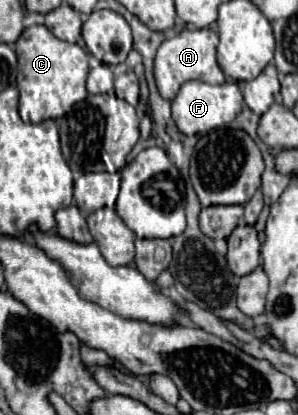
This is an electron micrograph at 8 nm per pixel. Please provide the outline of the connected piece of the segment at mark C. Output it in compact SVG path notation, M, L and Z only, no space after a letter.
M30 26L16 42L18 54L18 110L24 122L38 124L48 118L60 118L76 102L86 98L88 54L78 46L58 40L46 26Z

